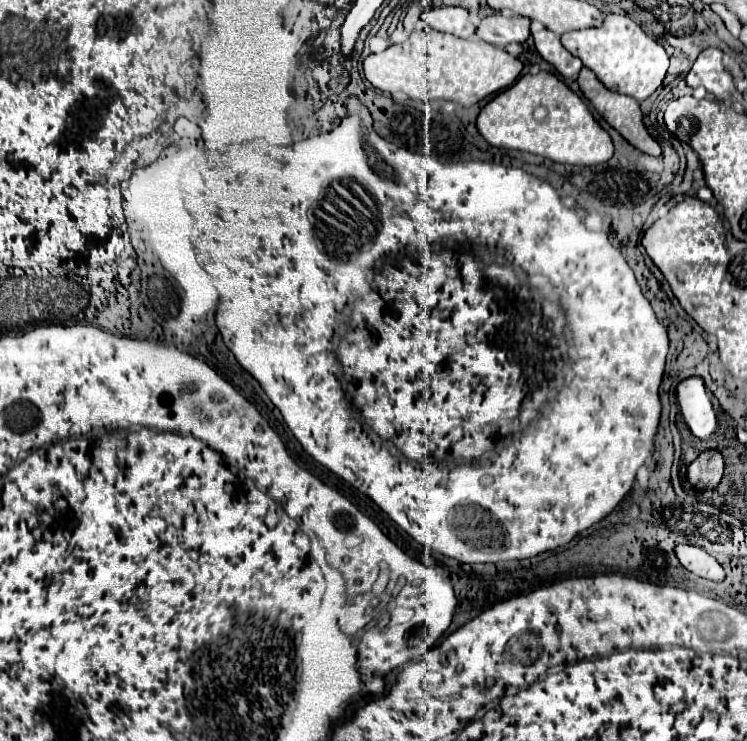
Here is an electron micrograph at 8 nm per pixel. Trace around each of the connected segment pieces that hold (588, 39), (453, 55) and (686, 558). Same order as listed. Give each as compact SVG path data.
M608 14L600 28L586 28L562 34L562 46L578 56L586 68L590 68L596 78L610 90L636 98L638 102L646 100L664 80L668 70L666 50L628 16Z
M430 28L424 32L412 32L406 42L370 54L364 60L366 80L382 92L392 94L400 90L412 100L452 100L466 108L494 92L510 88L520 72L522 62L498 46L482 40L456 38Z
M676 544L674 554L686 570L690 570L702 578L710 578L710 580L722 580L724 578L722 566L700 546Z

